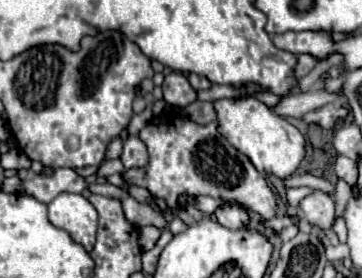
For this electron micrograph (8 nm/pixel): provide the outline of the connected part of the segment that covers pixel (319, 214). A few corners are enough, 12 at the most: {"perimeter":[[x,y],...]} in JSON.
{"perimeter":[[316,189],[300,201],[300,209],[314,229],[330,229],[334,199]]}

